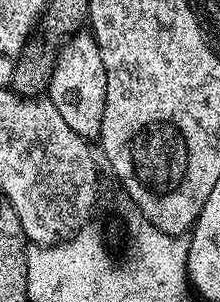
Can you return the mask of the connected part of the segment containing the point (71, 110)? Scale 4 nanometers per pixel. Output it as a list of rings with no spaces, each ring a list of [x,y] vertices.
[[[80,30],[73,33],[65,40],[57,53],[57,61],[54,62],[54,70],[50,76],[47,89],[47,98],[59,110],[59,114],[85,140],[96,141],[101,135],[103,126],[103,106],[107,98],[107,70],[103,70],[103,57],[99,54],[99,46],[95,42],[93,33],[88,30]]]

